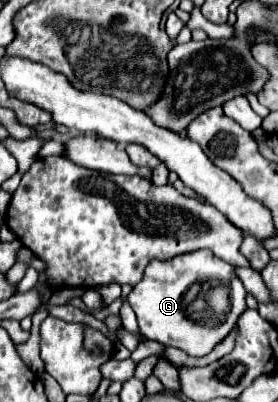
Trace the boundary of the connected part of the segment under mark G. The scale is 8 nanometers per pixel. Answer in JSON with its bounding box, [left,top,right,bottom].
[129,250,247,356]

